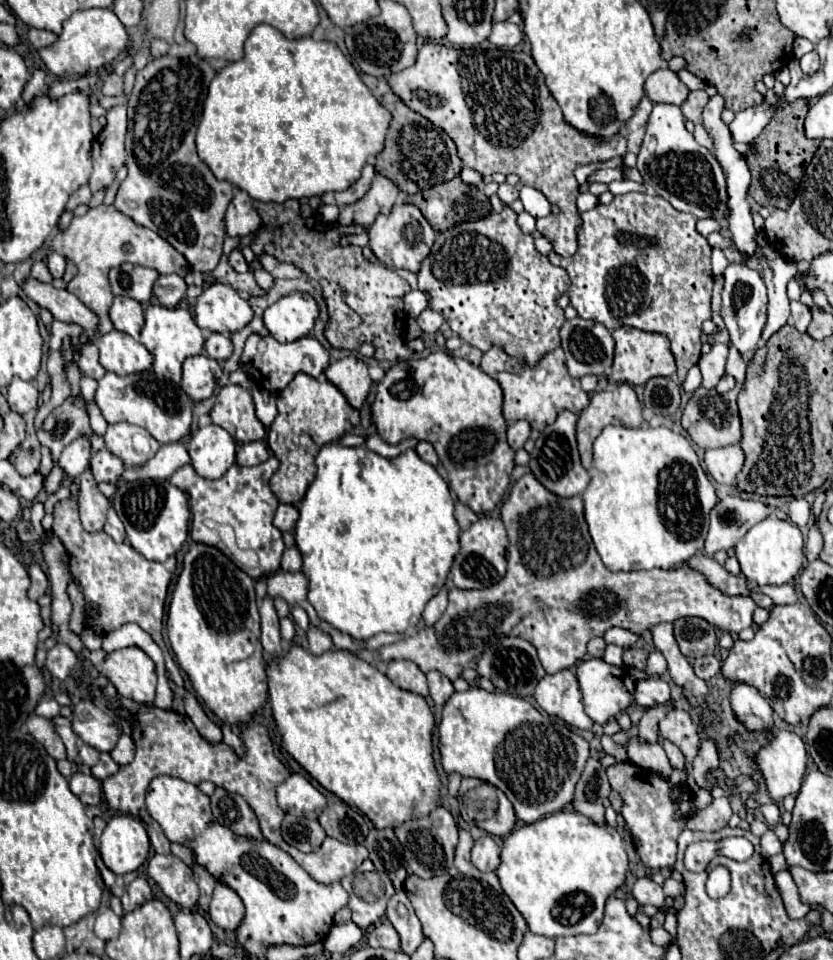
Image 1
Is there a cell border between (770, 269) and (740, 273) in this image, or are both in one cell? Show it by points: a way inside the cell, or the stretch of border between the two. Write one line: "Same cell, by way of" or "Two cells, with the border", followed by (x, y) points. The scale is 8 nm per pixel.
Two cells, with the border (760, 272), (761, 277), (764, 279), (765, 285), (767, 287), (768, 297), (767, 316), (765, 319), (764, 330), (762, 330), (761, 335), (762, 344)

